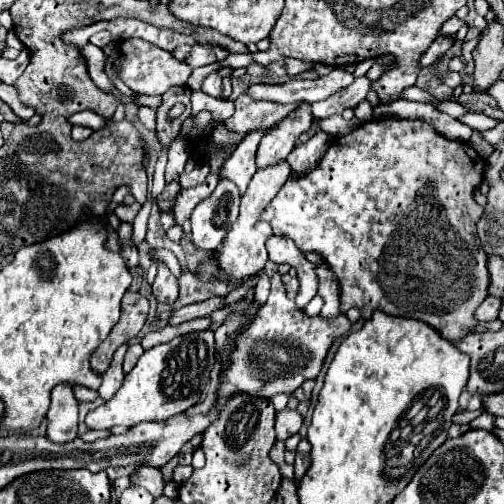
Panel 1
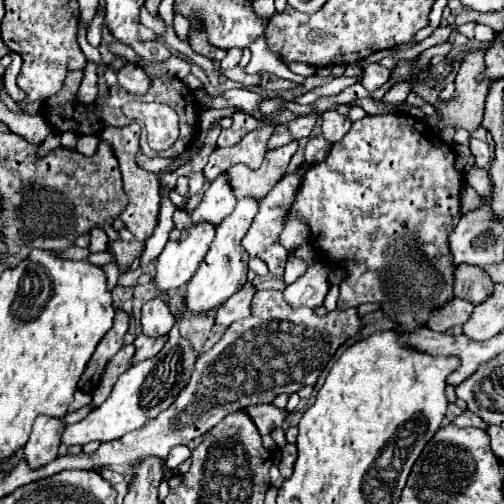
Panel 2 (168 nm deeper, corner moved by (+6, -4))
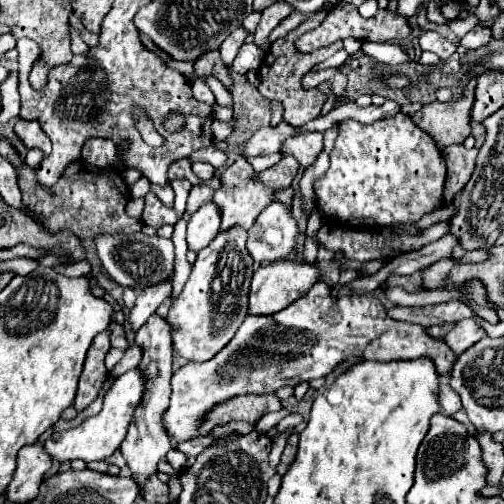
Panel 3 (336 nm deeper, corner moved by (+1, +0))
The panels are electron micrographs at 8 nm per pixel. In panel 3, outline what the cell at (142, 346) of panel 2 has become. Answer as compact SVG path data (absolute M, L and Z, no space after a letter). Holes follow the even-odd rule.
M133 344L127 352L125 352L125 356L121 358L121 362L109 372L111 376L121 376L121 374L125 374L127 370L131 370L131 368L137 368L139 366L139 362L141 362L141 356L143 356L143 350L141 350L141 346L139 344Z

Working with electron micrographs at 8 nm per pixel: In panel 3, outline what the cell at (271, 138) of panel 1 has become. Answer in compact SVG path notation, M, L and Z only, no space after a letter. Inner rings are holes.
M283 154L283 158L275 166L271 166L263 172L251 170L251 164L243 156L239 156L221 174L221 186L213 194L213 200L217 200L217 204L221 204L221 218L223 218L221 230L231 228L233 224L239 224L243 228L251 228L253 222L257 220L257 216L261 214L261 210L273 202L275 194L279 190L285 190L291 186L297 170L299 170L299 162L289 154Z

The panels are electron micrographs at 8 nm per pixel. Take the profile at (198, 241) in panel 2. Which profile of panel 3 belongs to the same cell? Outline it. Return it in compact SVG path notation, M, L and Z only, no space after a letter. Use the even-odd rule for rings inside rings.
M173 276L159 282L157 286L141 290L137 296L137 302L129 314L129 324L135 330L139 330L147 322L147 318L159 308L159 304L171 296L171 290L173 290Z

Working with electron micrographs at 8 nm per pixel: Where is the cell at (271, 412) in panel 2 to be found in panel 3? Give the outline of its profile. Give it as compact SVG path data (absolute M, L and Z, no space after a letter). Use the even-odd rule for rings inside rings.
M275 394L269 396L235 396L229 400L229 404L221 404L215 412L209 416L209 424L201 428L201 436L205 436L213 426L227 424L231 420L243 420L249 424L257 424L259 418L267 412L281 410L281 400Z

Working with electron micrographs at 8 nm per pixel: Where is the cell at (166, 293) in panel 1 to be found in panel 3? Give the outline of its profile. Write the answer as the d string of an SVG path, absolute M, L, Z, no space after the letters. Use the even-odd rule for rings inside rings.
M153 314L149 320L139 328L135 342L143 346L143 358L139 368L149 376L149 392L145 392L145 400L141 402L141 408L137 410L137 416L133 416L133 424L129 428L129 436L125 436L125 442L121 444L123 458L127 466L131 468L133 480L139 484L139 498L145 500L145 482L157 474L157 464L167 456L167 452L173 448L169 436L165 436L165 428L161 428L161 412L165 412L171 396L171 376L173 376L173 338L171 338L171 324L159 316Z

